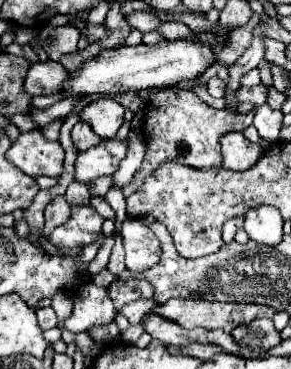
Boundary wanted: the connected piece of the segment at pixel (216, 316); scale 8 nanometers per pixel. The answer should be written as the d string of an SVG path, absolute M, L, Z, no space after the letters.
M168 299L166 303L156 305L152 313L168 321L174 321L184 329L194 329L200 325L204 329L222 329L230 333L238 325L244 325L256 317L272 317L274 309L266 305L252 305L252 303L212 303L204 299Z

